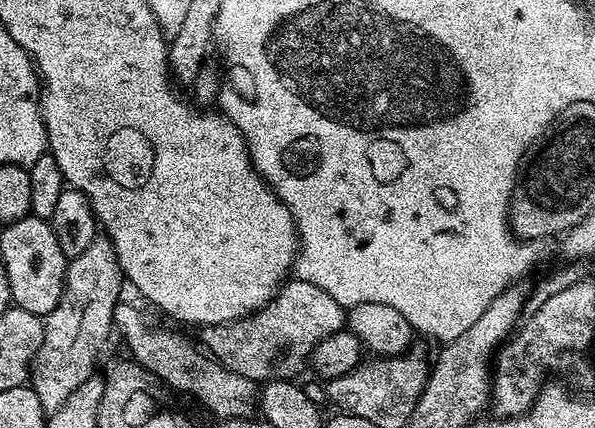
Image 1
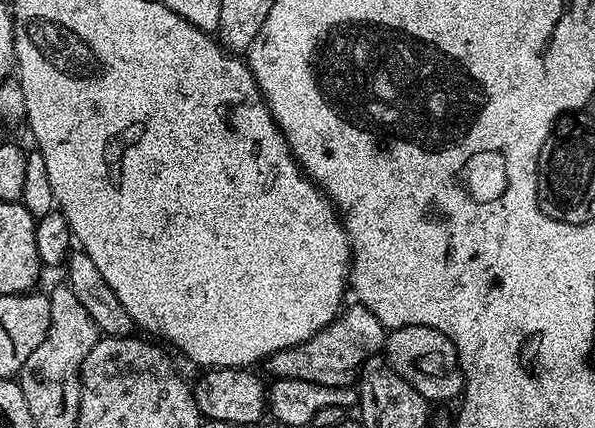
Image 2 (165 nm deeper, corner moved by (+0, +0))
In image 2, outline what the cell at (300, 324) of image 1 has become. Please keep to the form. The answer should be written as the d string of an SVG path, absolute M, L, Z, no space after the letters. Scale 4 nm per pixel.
M359 302L349 303L339 316L333 318L318 334L310 337L305 344L296 344L268 357L269 377L278 380L301 380L318 382L318 386L346 388L353 383L354 373L372 356L384 352L386 329L366 306Z

